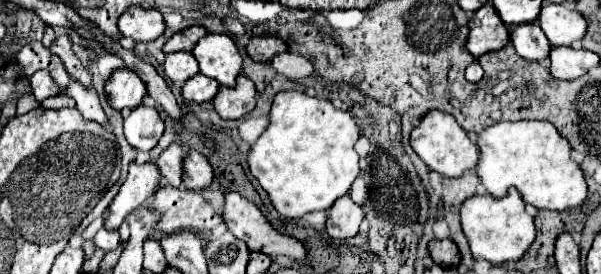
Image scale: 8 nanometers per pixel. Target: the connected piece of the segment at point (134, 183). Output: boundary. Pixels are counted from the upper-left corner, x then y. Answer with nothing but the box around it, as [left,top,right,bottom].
[106,161,162,229]

